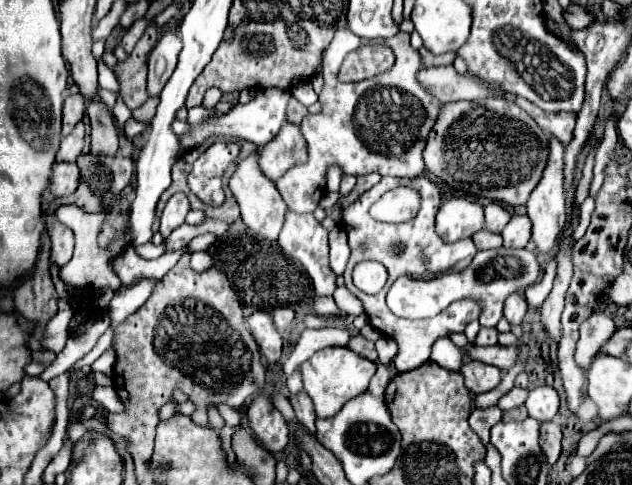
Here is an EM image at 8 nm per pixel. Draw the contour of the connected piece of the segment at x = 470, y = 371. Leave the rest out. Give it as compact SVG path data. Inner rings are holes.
M467 361L467 365L463 365L463 369L461 369L461 375L465 377L465 385L473 393L485 393L485 391L495 389L503 377L501 369L479 363L479 361Z

